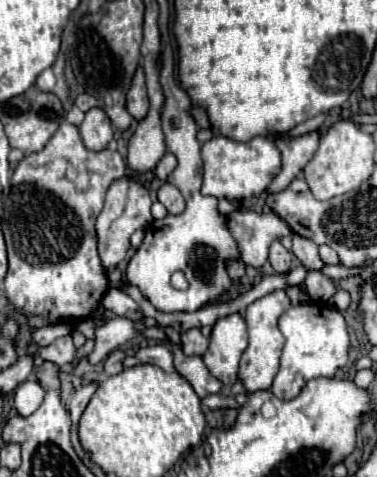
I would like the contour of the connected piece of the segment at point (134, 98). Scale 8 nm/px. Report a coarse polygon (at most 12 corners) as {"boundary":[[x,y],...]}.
{"boundary":[[138,68],[128,90],[128,112],[142,120],[150,100],[144,70]]}

